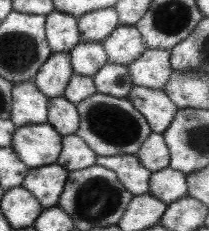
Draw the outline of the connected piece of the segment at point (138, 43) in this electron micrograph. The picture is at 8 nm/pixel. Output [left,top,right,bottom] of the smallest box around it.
[101,26,147,66]

